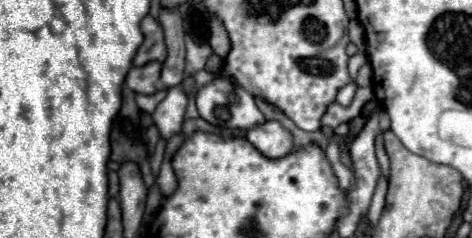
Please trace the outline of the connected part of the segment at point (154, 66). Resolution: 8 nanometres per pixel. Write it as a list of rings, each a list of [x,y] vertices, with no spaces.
[[[150,61],[144,67],[132,67],[126,75],[126,85],[134,93],[150,95],[156,91],[156,83],[160,79],[160,69],[162,69],[160,61]]]

